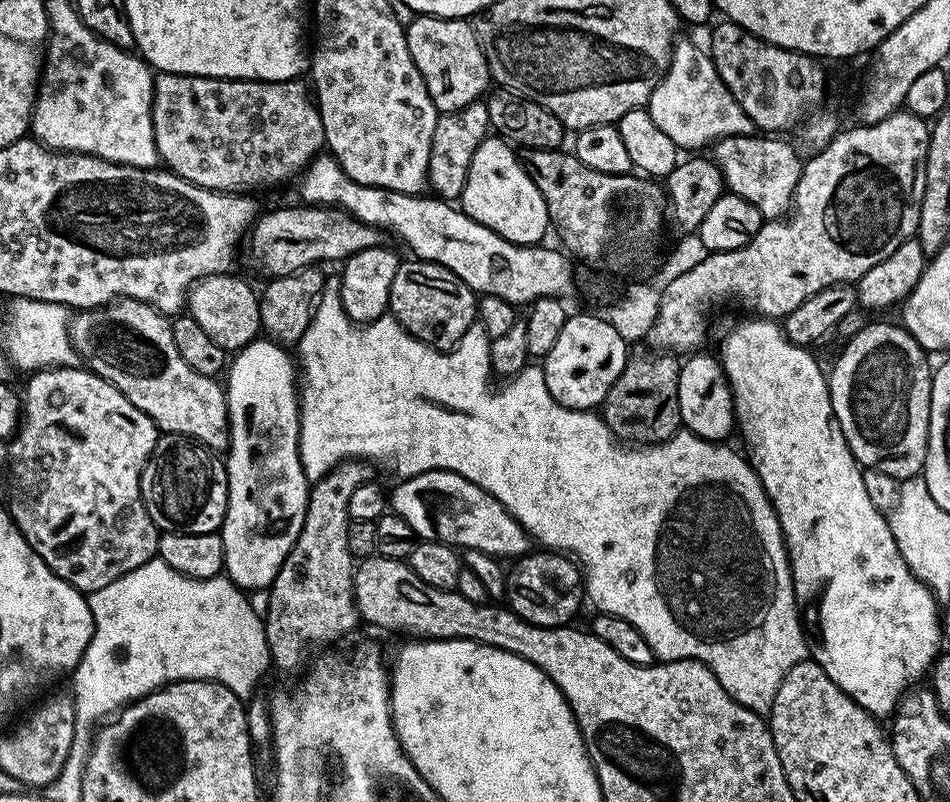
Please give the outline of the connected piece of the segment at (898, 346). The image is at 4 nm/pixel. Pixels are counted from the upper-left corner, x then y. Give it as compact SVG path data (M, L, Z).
M899 323L896 324L868 324L865 328L860 328L848 340L848 345L840 352L840 357L832 364L832 372L827 373L828 393L832 409L836 415L838 426L848 443L848 449L852 451L852 456L861 469L890 474L895 480L909 480L912 476L919 476L923 473L926 462L926 450L928 449L928 431L930 430L930 394L932 393L932 373L933 365L928 365L929 357L926 355L920 343L912 337L906 329Z

